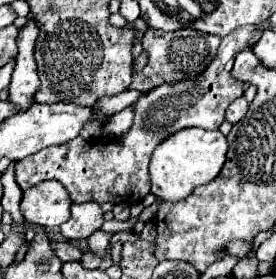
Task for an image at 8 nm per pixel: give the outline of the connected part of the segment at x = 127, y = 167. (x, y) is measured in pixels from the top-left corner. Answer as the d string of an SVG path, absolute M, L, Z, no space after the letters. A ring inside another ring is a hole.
M244 26L232 30L218 48L216 58L198 78L164 84L146 96L142 96L134 104L134 124L132 128L116 142L86 142L80 136L70 140L68 144L48 146L36 154L26 156L16 164L16 182L22 190L28 190L44 180L58 180L66 192L70 194L72 202L88 202L94 200L102 202L126 202L136 204L150 192L150 178L148 178L148 162L154 148L168 138L170 134L198 126L204 130L216 130L224 122L224 112L238 96L242 96L242 82L230 78L230 70L238 52L248 46L248 40L260 32L258 26Z

